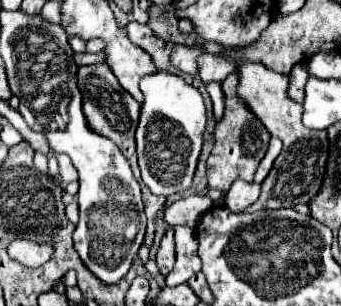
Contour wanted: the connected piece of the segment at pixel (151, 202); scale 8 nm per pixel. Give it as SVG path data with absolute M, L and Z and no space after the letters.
M143 188L143 204L145 204L145 214L147 214L147 234L143 240L143 246L151 248L153 246L153 234L155 234L155 220L159 212L165 208L165 196L155 196L149 192L149 188Z

